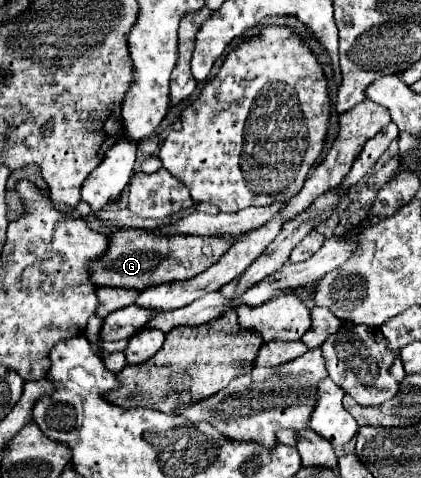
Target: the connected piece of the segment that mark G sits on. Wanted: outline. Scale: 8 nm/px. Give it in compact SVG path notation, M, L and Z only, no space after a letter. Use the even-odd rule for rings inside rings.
M133 228L119 230L109 236L107 252L91 264L91 282L95 286L121 286L143 290L161 282L189 280L199 272L205 272L211 264L227 252L233 240L225 242L217 236L155 236L149 232L137 232Z

